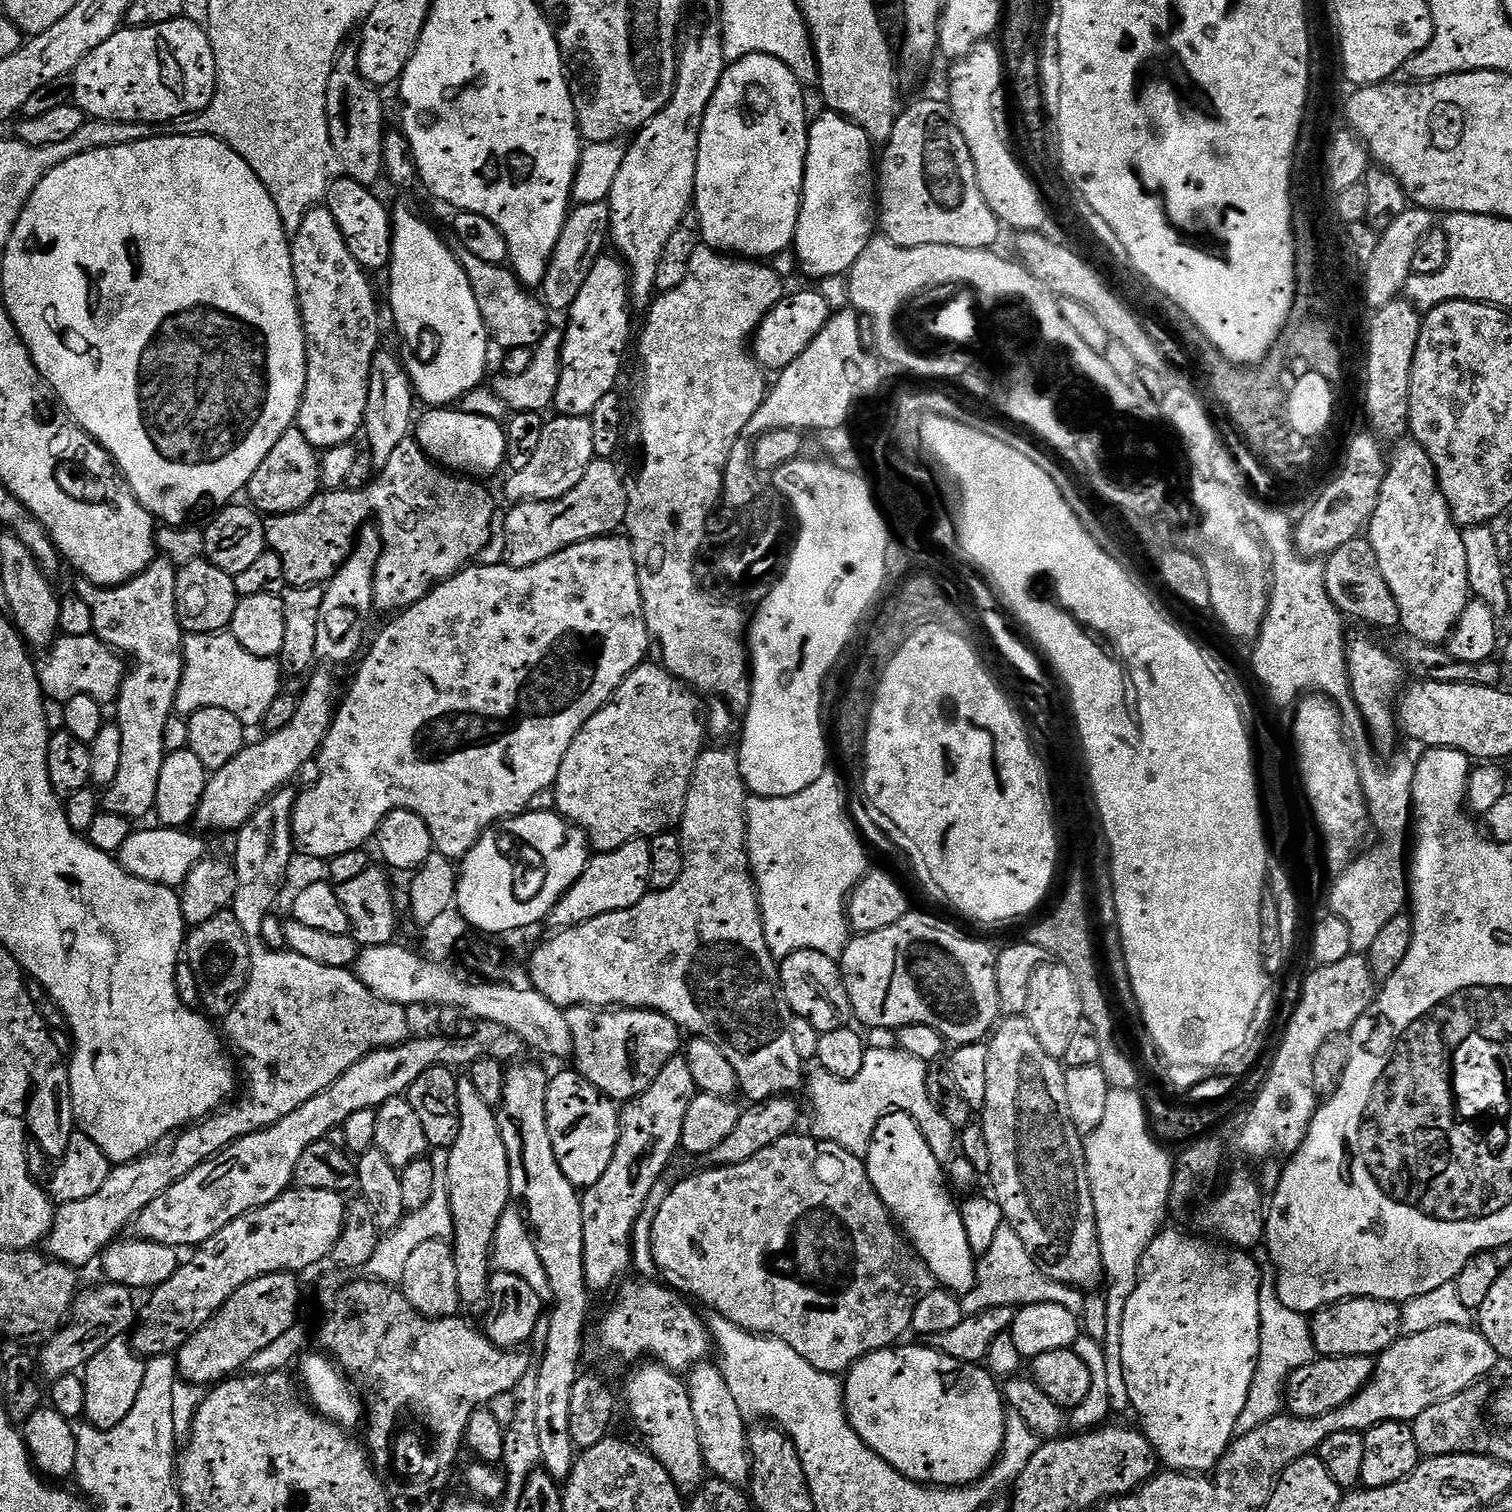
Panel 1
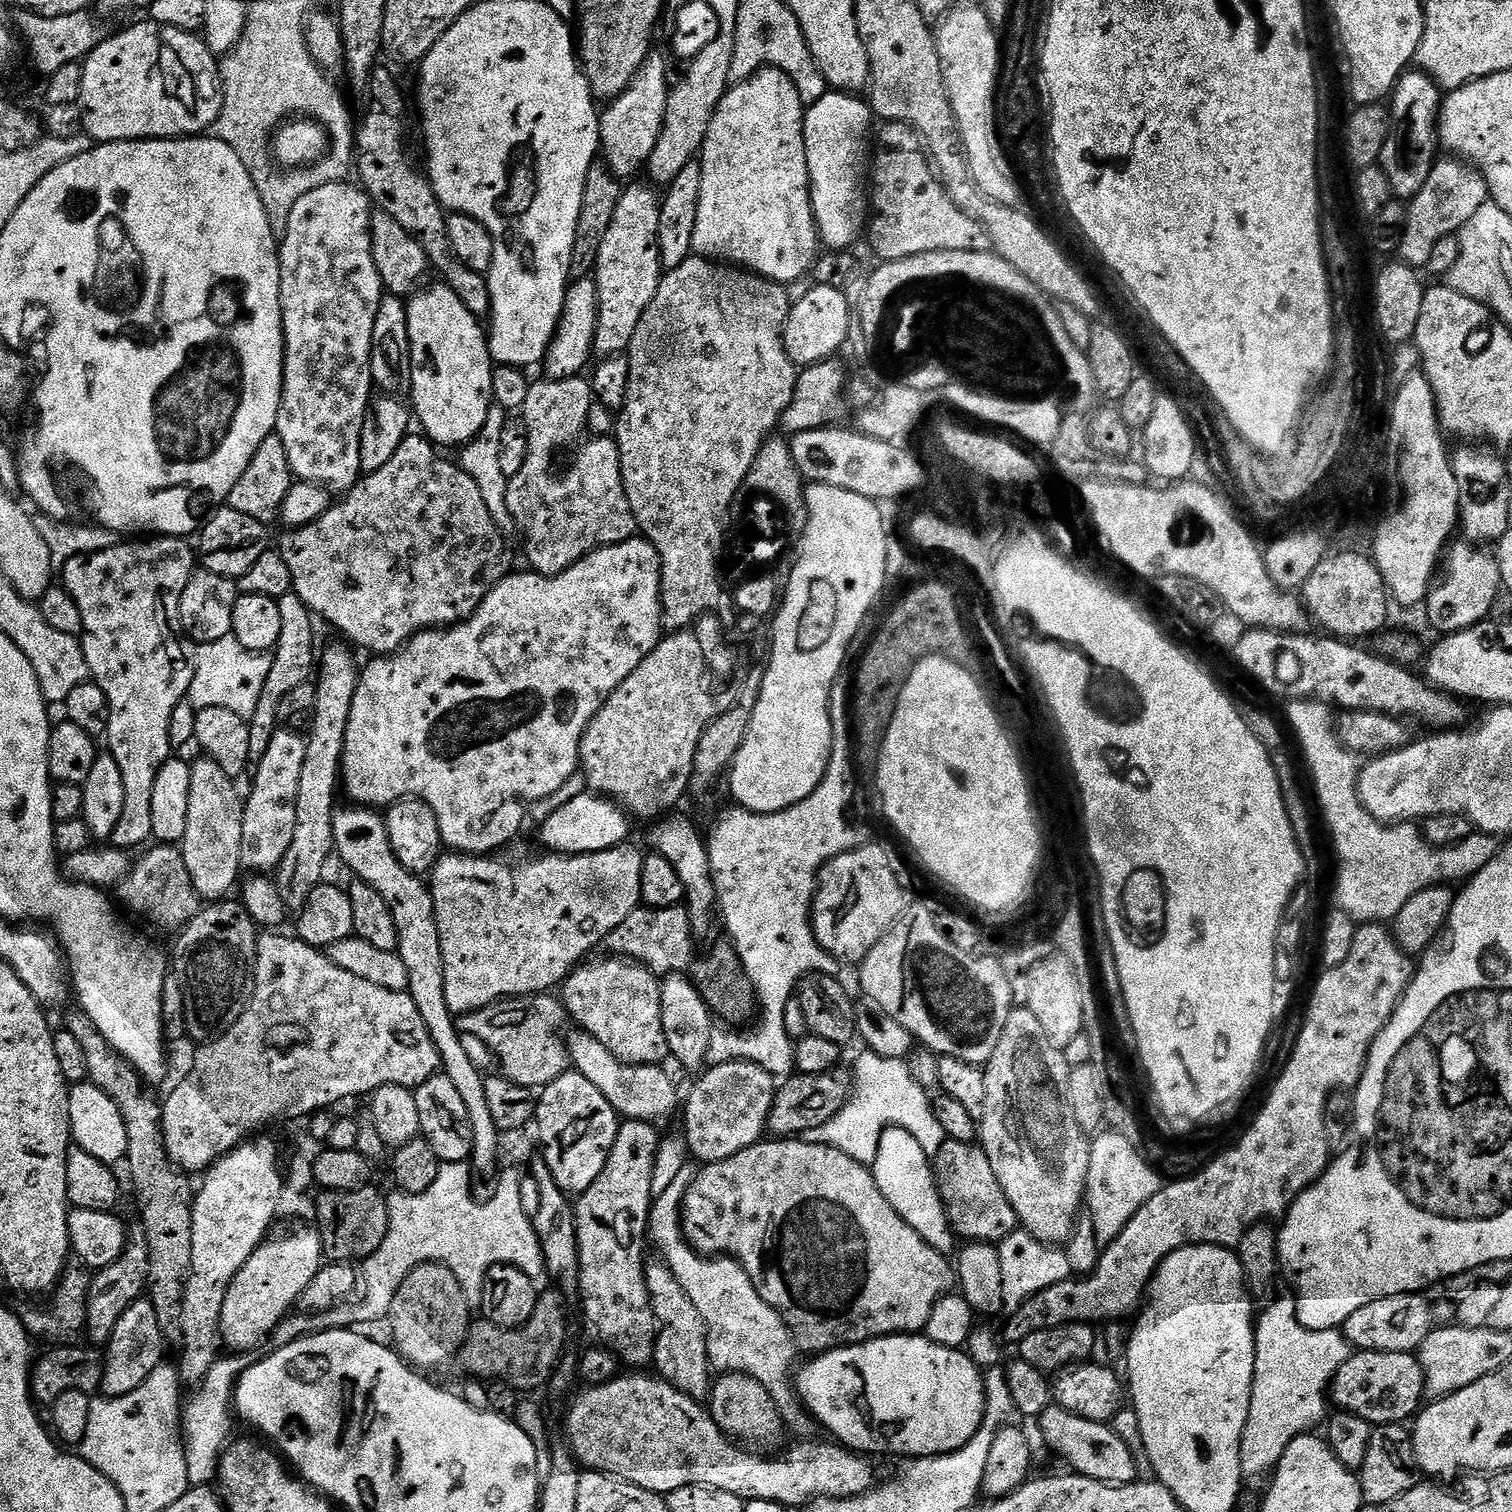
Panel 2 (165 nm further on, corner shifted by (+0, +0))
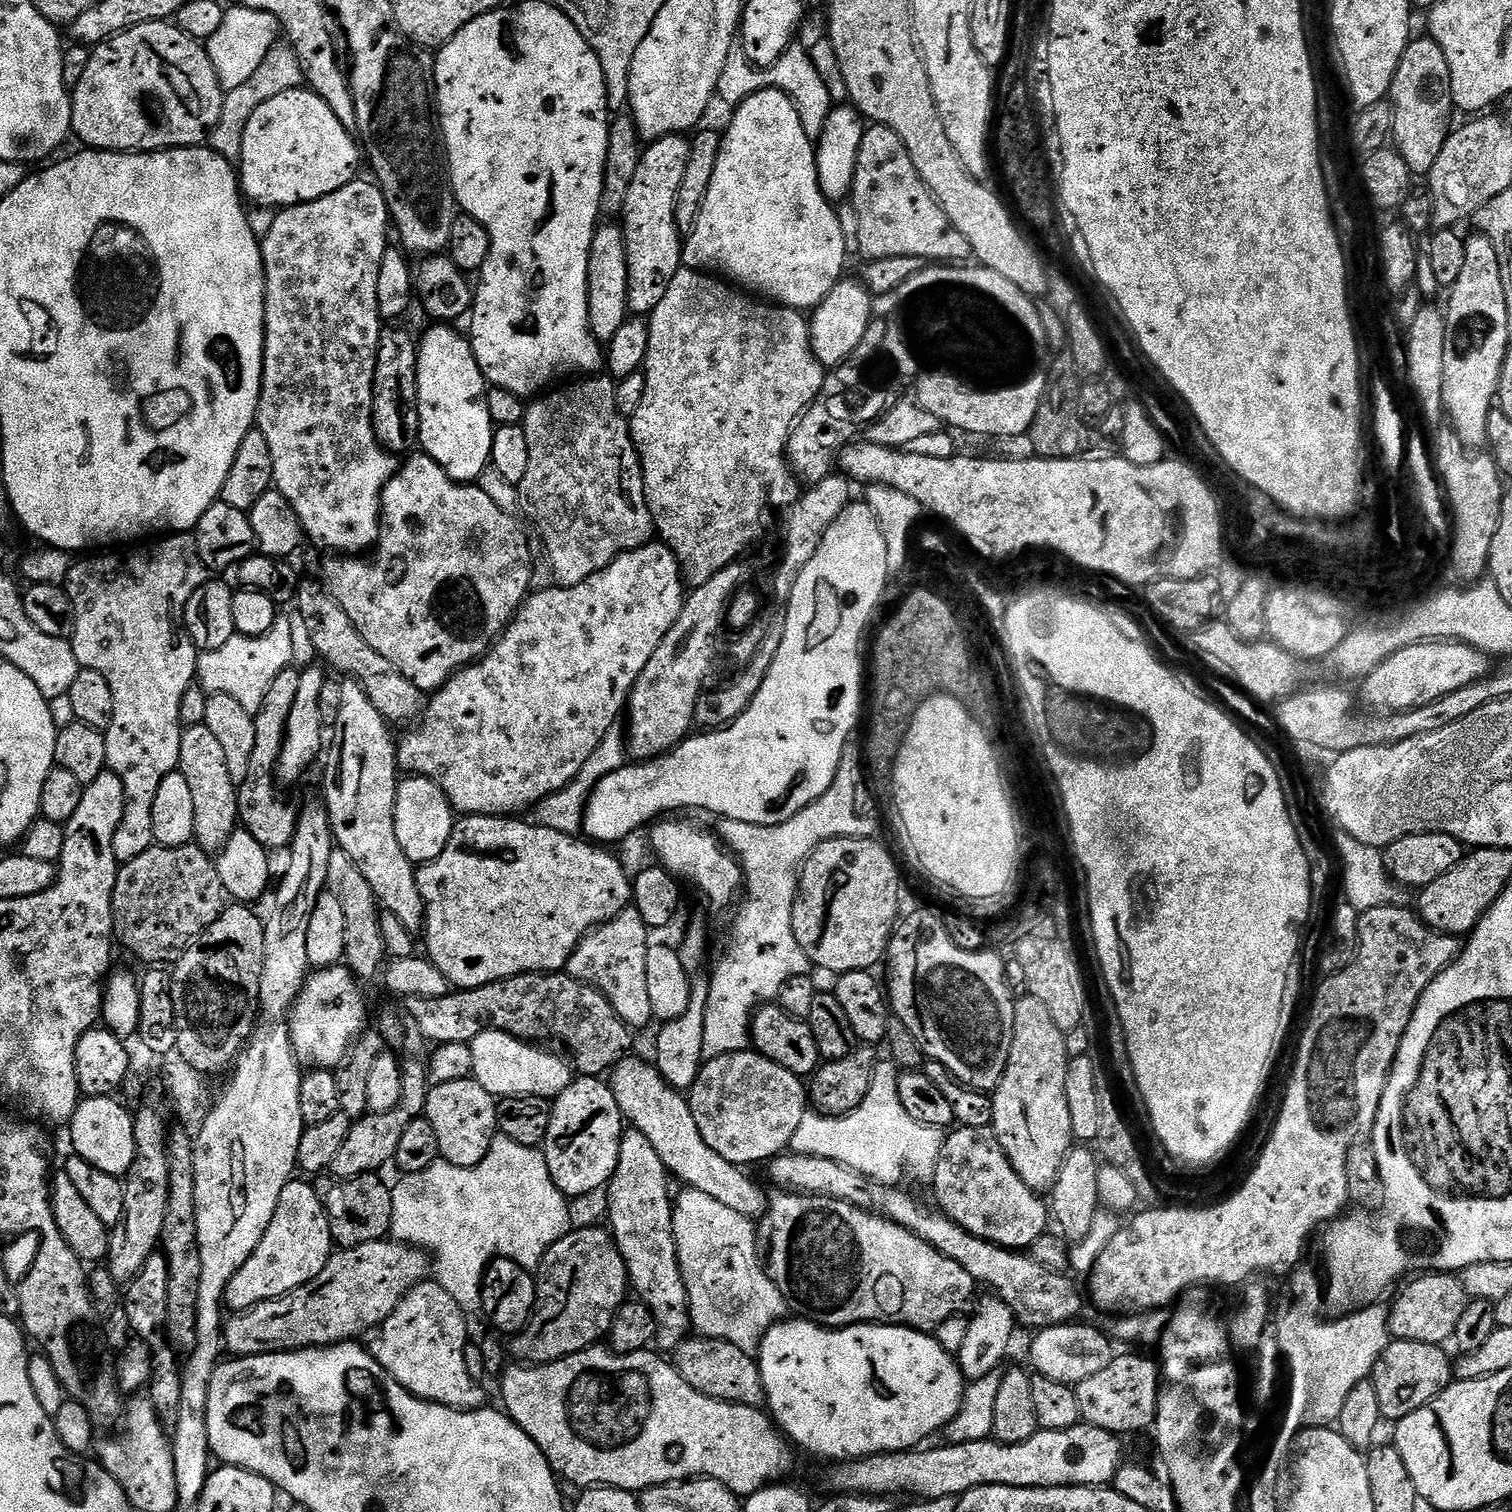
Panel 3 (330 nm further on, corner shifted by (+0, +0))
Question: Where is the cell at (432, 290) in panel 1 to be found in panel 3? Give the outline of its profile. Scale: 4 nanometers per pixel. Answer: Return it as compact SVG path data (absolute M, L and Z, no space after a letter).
M432 326L432 329L425 334L424 337L419 337L417 351L417 406L418 414L420 415L420 437L419 447L422 449L423 455L428 456L434 462L438 462L438 466L442 466L446 470L446 474L458 484L470 484L476 482L484 470L489 467L492 459L492 434L494 431L494 423L491 418L490 410L487 408L486 396L486 381L482 370L478 366L478 362L474 358L474 350L472 349L471 339L459 336L455 332L455 327L452 326Z

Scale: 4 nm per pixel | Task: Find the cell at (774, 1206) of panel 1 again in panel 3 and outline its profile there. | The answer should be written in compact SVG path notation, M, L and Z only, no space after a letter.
M776 1194L776 1197L772 1196L767 1201L767 1208L759 1217L754 1229L756 1251L762 1257L762 1263L770 1282L774 1282L774 1286L778 1286L778 1290L784 1295L784 1301L788 1304L788 1312L795 1314L801 1320L811 1320L813 1324L819 1324L822 1328L849 1328L855 1324L898 1324L901 1328L914 1328L918 1332L932 1334L935 1333L939 1324L946 1322L951 1316L967 1313L973 1307L972 1295L978 1291L978 1285L974 1278L970 1278L970 1274L966 1274L966 1270L962 1270L962 1266L958 1266L958 1262L946 1258L937 1248L893 1223L892 1220L885 1220L884 1217L877 1216L874 1212L864 1212L853 1204L832 1200L828 1196Z

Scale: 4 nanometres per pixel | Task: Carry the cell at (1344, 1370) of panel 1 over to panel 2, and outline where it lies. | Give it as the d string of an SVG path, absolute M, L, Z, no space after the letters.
M1357 1351L1332 1375L1330 1400L1339 1411L1354 1414L1373 1426L1404 1424L1411 1421L1425 1403L1424 1371L1411 1352Z

